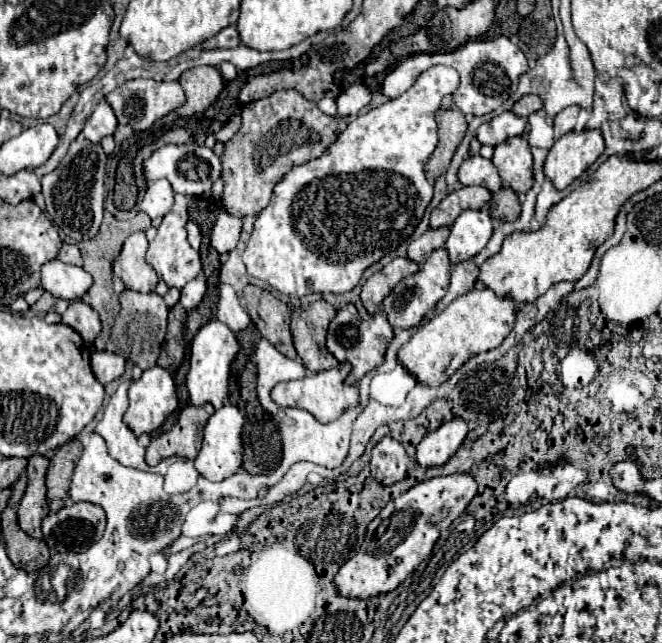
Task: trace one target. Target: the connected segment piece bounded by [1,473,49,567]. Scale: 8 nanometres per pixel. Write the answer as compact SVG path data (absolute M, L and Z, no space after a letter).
M23 473L19 477L19 481L13 485L13 495L11 495L5 511L1 513L1 527L3 527L7 553L11 555L11 561L17 567L27 567L29 563L33 563L37 559L39 559L39 563L41 561L45 563L49 559L47 543L29 537L17 525L17 507L19 507L19 501L21 501L23 493L25 493L25 487L27 487L27 475Z

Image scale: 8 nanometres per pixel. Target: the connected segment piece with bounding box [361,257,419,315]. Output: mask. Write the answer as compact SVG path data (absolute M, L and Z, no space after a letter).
M395 257L387 267L369 277L361 289L361 301L365 309L373 315L377 313L381 301L393 291L393 287L407 275L419 271L419 265L407 257Z

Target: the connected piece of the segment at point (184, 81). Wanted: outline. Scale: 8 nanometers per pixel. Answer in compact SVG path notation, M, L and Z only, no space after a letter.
M193 67L181 75L179 83L185 89L187 101L183 107L179 107L177 115L191 117L197 111L205 111L217 99L225 81L217 67Z

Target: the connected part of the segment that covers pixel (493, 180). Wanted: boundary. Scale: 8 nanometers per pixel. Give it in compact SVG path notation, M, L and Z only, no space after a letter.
M473 155L463 161L463 165L459 169L459 181L463 185L481 185L481 187L489 189L491 193L499 191L503 185L493 161L483 159L481 155Z

